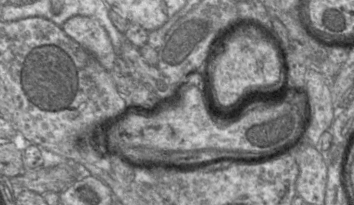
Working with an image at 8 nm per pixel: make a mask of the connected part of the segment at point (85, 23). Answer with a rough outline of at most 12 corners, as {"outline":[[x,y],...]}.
{"outline":[[73,16],[62,30],[111,71],[117,52],[93,18]]}

